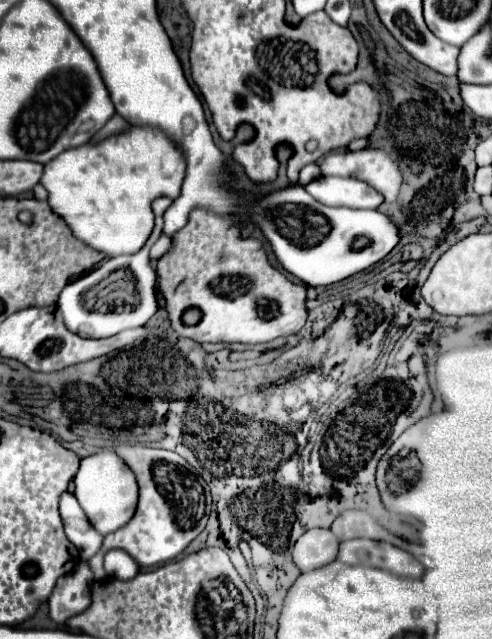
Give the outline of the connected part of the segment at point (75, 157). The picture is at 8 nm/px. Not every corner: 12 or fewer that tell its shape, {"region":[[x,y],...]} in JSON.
{"region":[[160,128],[62,152],[40,184],[90,248],[134,254],[180,196]]}

